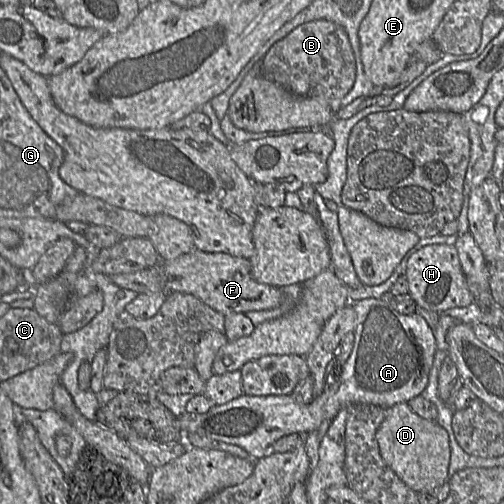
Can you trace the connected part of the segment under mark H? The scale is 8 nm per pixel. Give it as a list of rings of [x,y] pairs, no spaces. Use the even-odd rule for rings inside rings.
[[[431,244],[419,249],[409,257],[404,276],[408,281],[408,294],[418,307],[440,313],[474,302],[454,244]]]

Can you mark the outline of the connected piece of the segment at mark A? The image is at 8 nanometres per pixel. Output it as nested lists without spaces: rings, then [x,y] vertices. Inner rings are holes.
[[[377,298],[361,299],[353,306],[355,329],[352,352],[343,364],[338,380],[333,384],[326,383],[323,392],[314,397],[309,404],[297,403],[292,395],[251,396],[243,394],[228,403],[215,405],[206,413],[183,414],[178,418],[181,432],[195,433],[213,441],[237,445],[246,450],[252,458],[260,459],[271,452],[273,443],[281,437],[292,433],[308,434],[316,430],[323,421],[333,420],[341,409],[354,403],[389,408],[420,395],[428,384],[428,376],[437,350],[435,334],[426,320],[416,313],[400,314],[385,301]]]

